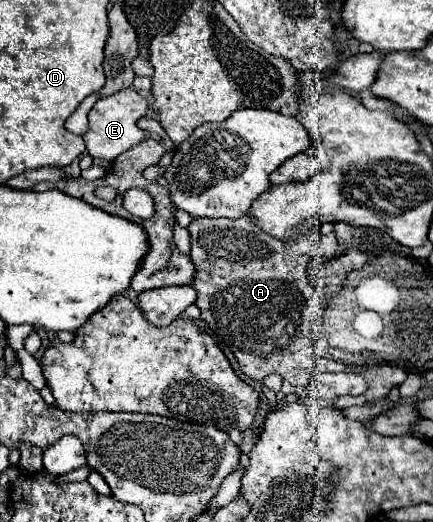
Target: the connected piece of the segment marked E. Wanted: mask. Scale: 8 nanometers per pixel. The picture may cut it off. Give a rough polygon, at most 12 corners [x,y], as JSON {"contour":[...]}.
{"contour":[[133,89],[99,99],[83,135],[91,157],[113,161],[145,139],[149,103]]}

